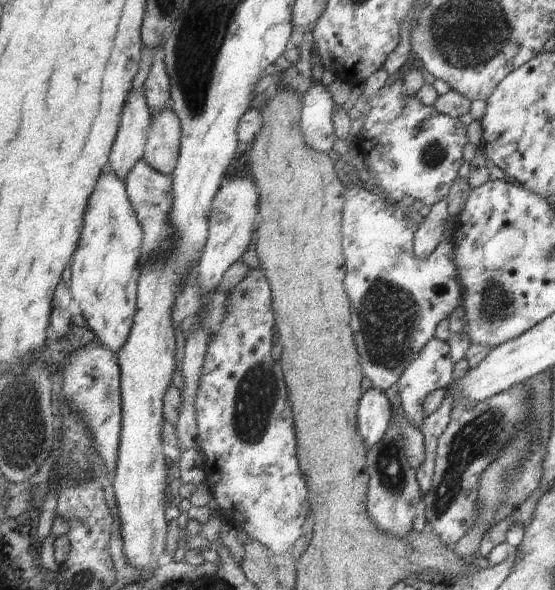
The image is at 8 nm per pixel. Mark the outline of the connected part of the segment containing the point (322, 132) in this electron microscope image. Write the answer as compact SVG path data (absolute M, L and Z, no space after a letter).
M321 84L312 85L302 98L301 132L305 144L317 152L332 155L337 139L333 122L336 104L330 92Z

